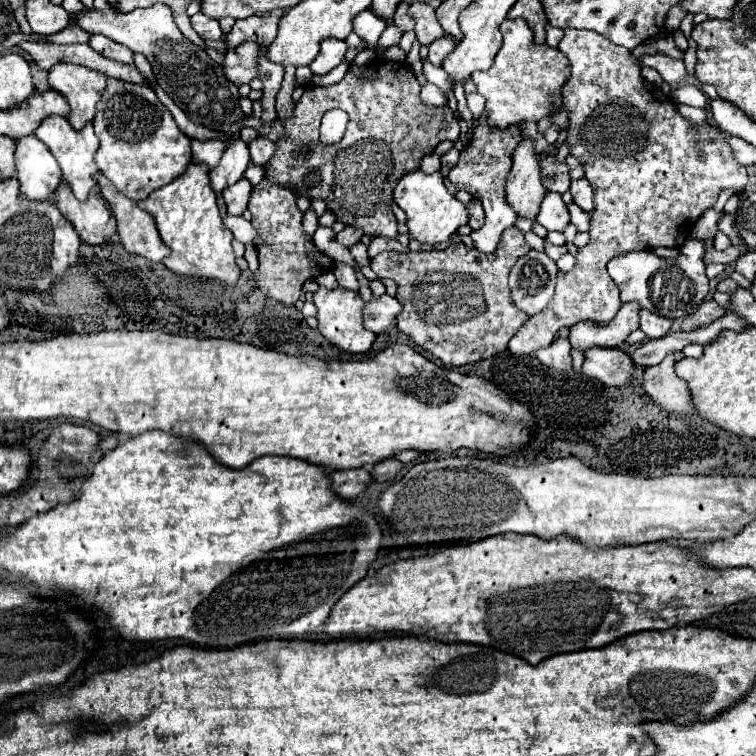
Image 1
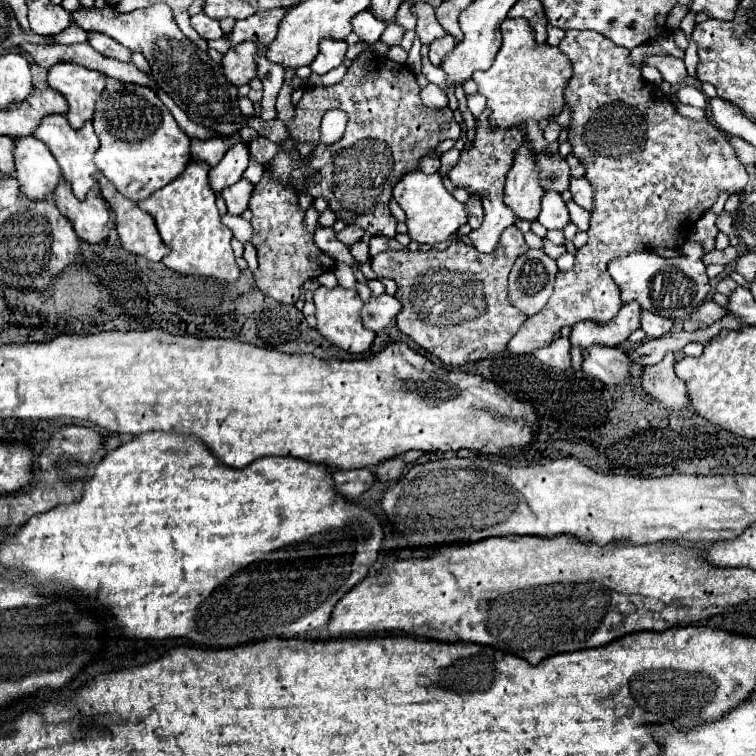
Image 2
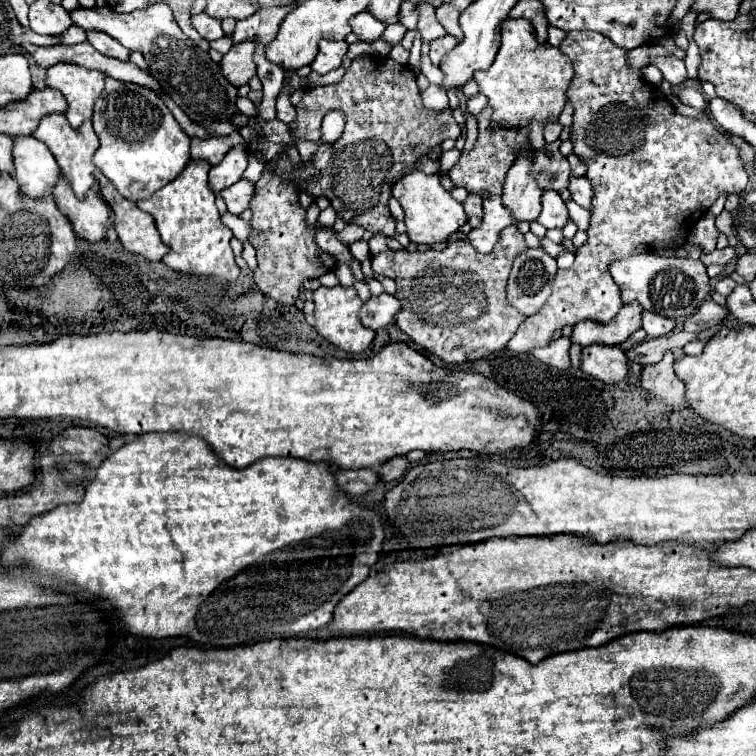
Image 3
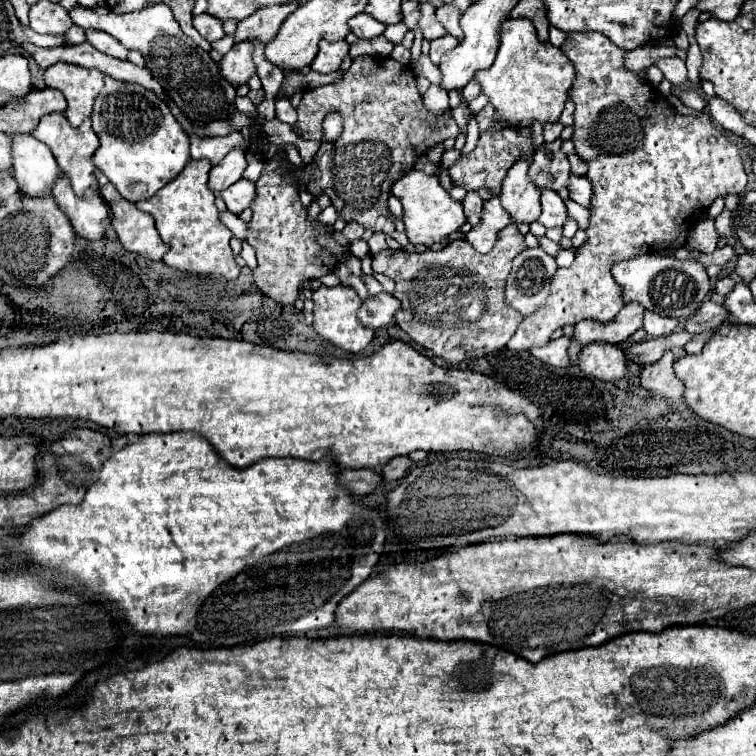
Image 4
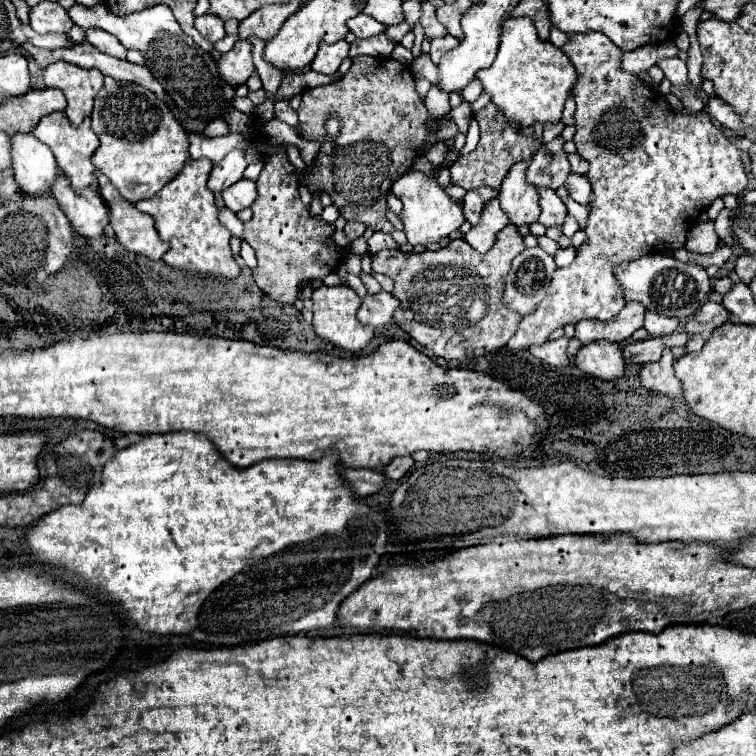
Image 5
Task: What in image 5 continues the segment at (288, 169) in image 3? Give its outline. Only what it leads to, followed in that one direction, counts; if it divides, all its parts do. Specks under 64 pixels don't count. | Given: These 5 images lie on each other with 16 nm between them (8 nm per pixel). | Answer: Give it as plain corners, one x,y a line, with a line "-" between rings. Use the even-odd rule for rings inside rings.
374,56
352,58
352,68
340,82
306,88
302,92
302,104
298,110
298,118
300,118
302,138
320,142
320,154
318,154
316,166
308,168
306,174
298,174
300,182
306,184
310,190
330,192
334,206
338,206
340,216
344,216
346,220
360,220
368,228
382,230
382,232
392,232
392,224
386,220
386,208
388,208
386,194
388,194
390,186
404,172
410,170
410,166
414,164
414,158
424,152
426,144
432,144
438,140
450,140
458,134
456,124
446,118
440,118
438,132
430,134
428,122
434,118
428,114
424,102
416,94
414,76
412,76
410,68
406,64
400,64
398,60
374,58
-
332,116
340,118
340,134
330,140
326,136
324,124

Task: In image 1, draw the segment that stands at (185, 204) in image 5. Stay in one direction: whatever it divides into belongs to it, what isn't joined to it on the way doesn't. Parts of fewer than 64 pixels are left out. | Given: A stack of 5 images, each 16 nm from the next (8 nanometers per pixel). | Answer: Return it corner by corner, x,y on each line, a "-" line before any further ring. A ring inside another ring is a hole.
192,162
184,174
172,180
172,184
166,184
164,188
152,192
152,196
138,202
138,206
154,216
162,242
172,250
170,256
162,260
172,272
236,284
240,268
230,246
232,232
222,224
222,216
216,206
216,194
210,188
208,170
210,168
206,164

